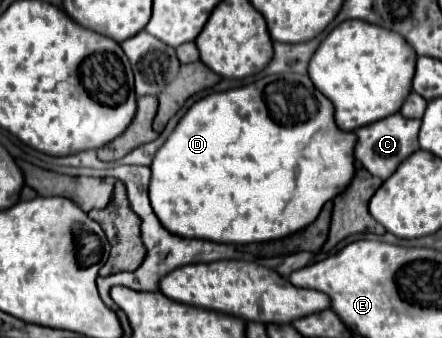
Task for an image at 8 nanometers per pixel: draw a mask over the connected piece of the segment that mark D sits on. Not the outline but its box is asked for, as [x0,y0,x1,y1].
[150,74,356,244]

